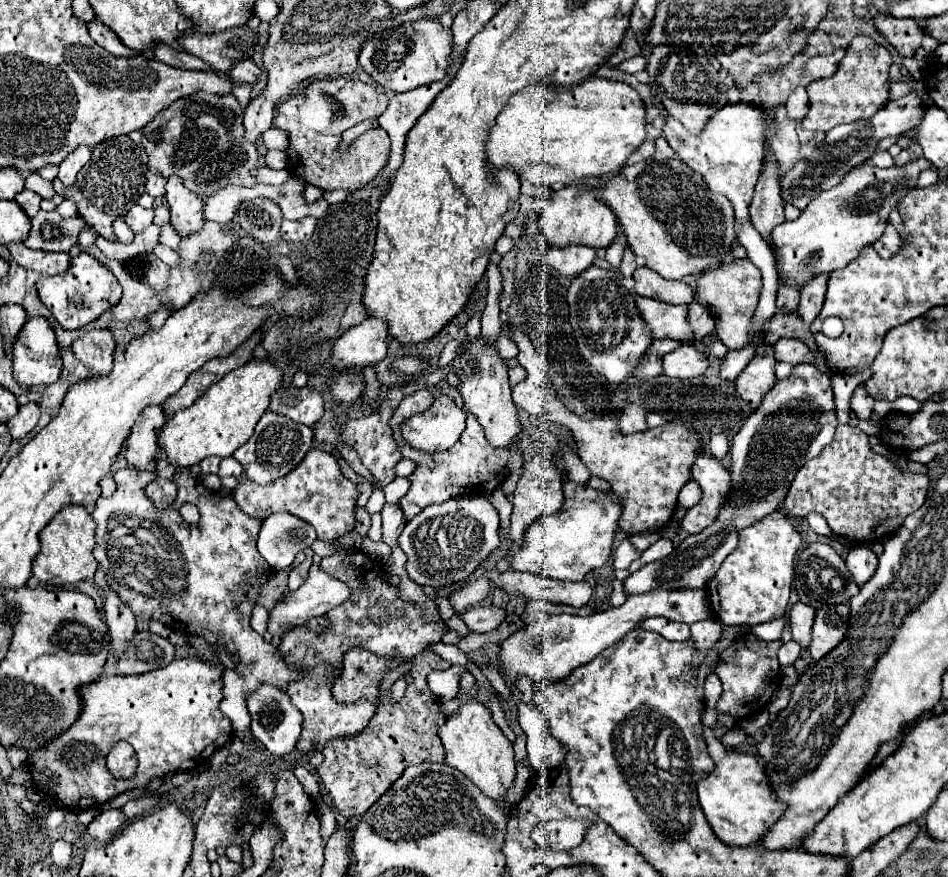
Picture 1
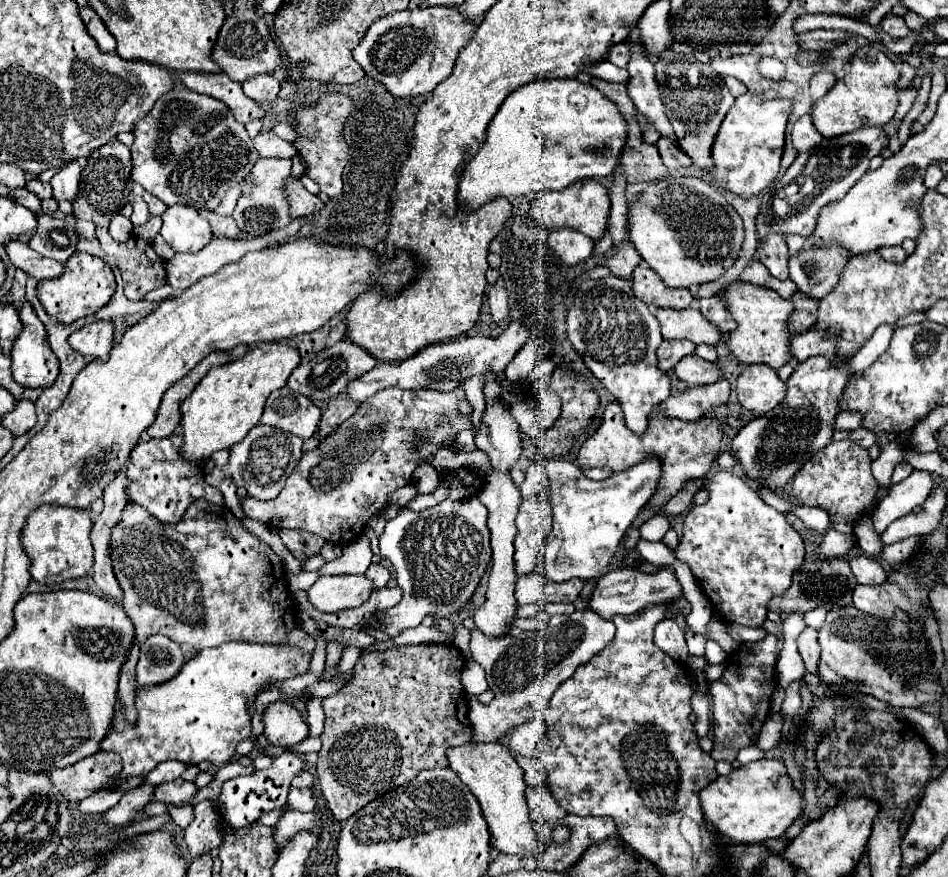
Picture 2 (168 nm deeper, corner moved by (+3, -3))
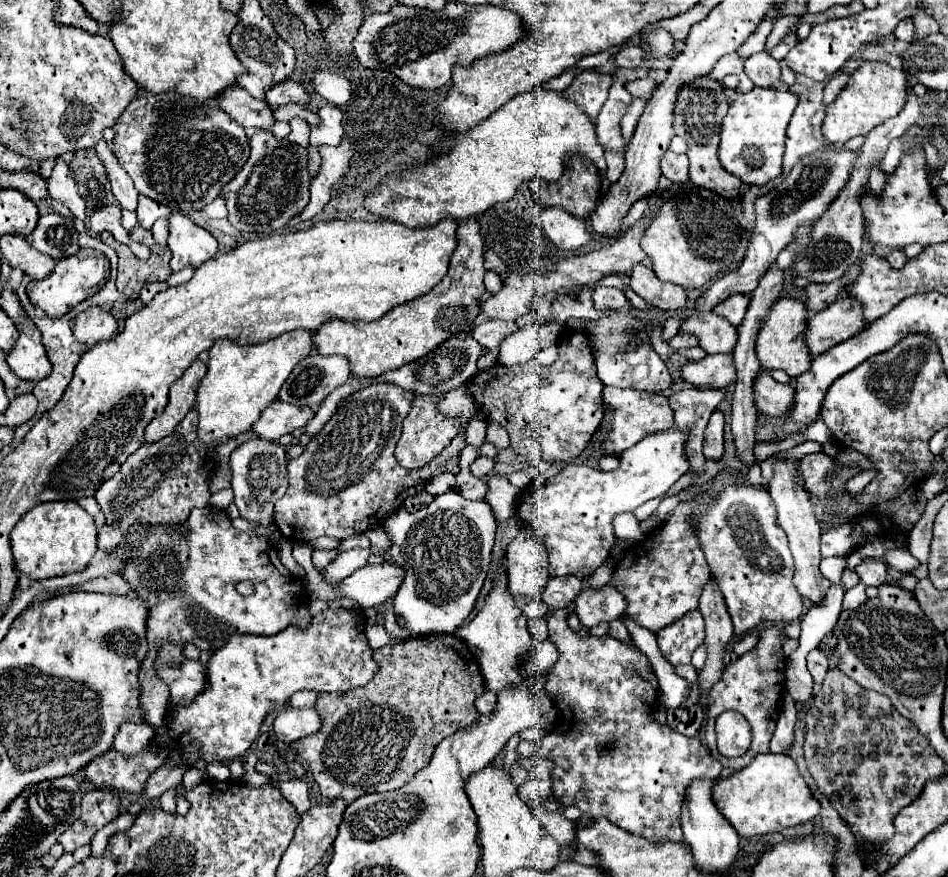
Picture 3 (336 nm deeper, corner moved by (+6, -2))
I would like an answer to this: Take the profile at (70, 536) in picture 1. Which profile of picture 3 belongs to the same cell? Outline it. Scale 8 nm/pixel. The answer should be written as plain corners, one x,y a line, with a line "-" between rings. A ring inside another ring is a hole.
73,500
43,502
29,510
11,530
11,550
15,568
31,580
81,572
97,550
97,528
93,518

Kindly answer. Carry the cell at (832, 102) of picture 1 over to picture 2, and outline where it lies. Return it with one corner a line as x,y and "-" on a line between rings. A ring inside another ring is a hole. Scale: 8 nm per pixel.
866,45
856,51
850,61
850,71
836,81
836,85
814,103
812,107
812,123
826,137
840,137
862,127
882,127
886,125
898,107
898,89
896,83
900,79
898,67
876,47

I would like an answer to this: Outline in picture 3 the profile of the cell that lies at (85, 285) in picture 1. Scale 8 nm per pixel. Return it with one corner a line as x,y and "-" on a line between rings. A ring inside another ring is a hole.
81,248
75,256
61,258
55,266
55,270
45,278
45,280
33,280
27,286
27,296
33,306
41,308
49,318
61,318
69,310
73,310
77,304
83,300
91,298
105,286
109,278
109,260
103,252
91,250
91,248

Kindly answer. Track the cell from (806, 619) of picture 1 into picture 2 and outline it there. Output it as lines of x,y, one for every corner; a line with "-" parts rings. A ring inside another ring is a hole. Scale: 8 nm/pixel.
806,627
800,637
798,637
798,651
804,659
806,671
812,675
818,675
818,661
820,661
820,645
818,645
818,635
816,629

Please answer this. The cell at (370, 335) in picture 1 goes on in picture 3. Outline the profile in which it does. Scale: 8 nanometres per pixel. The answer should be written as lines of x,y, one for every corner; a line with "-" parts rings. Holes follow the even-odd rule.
337,354
307,356
285,380
285,386
279,392
279,400
295,406
321,404
325,396
333,388
347,382
349,376
349,362
345,362
345,358

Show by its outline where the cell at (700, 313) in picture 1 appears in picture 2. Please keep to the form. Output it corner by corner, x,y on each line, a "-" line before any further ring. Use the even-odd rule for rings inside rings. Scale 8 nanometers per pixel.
714,295
714,297
708,297
708,299
698,299
696,307
700,309
700,313
706,315
706,319
716,323
720,327
720,331
732,333
736,329
736,321
732,319
726,303
720,297

